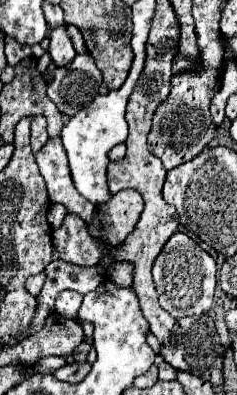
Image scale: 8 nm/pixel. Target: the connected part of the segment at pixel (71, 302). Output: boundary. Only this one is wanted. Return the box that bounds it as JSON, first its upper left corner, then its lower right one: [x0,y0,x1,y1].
[55,290,81,318]

